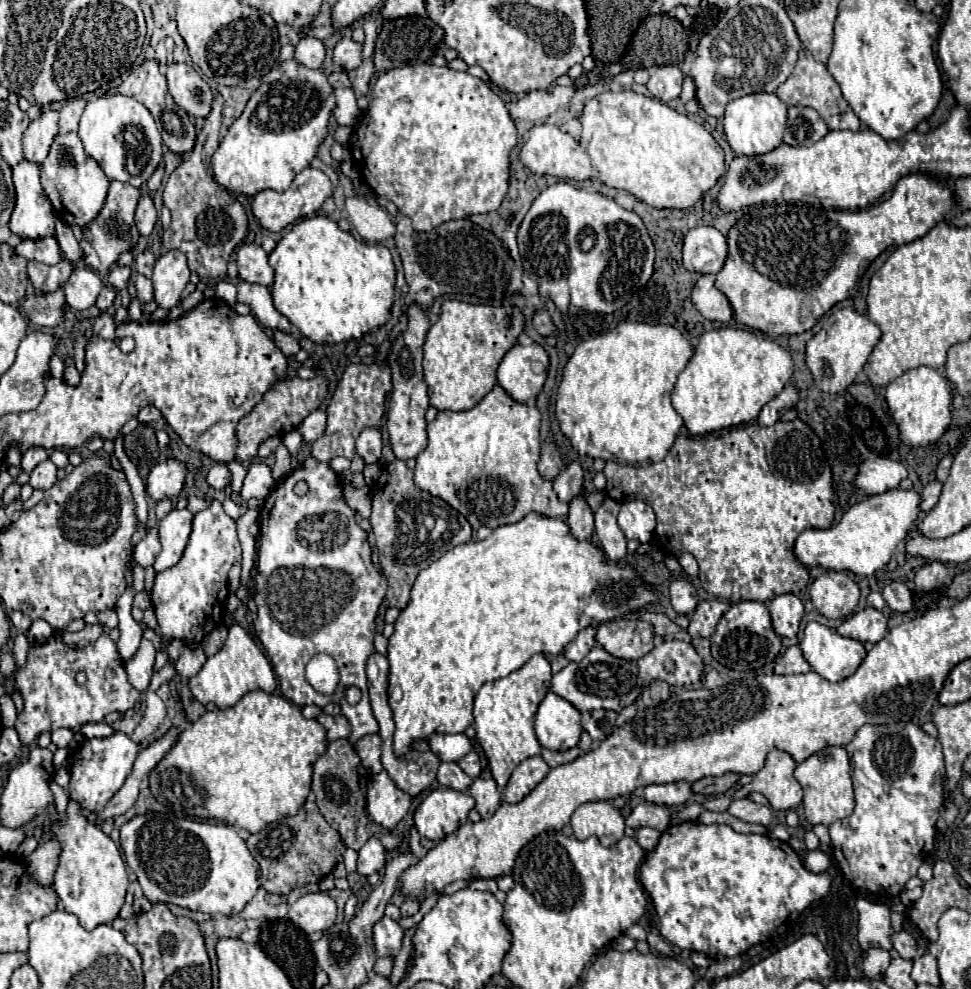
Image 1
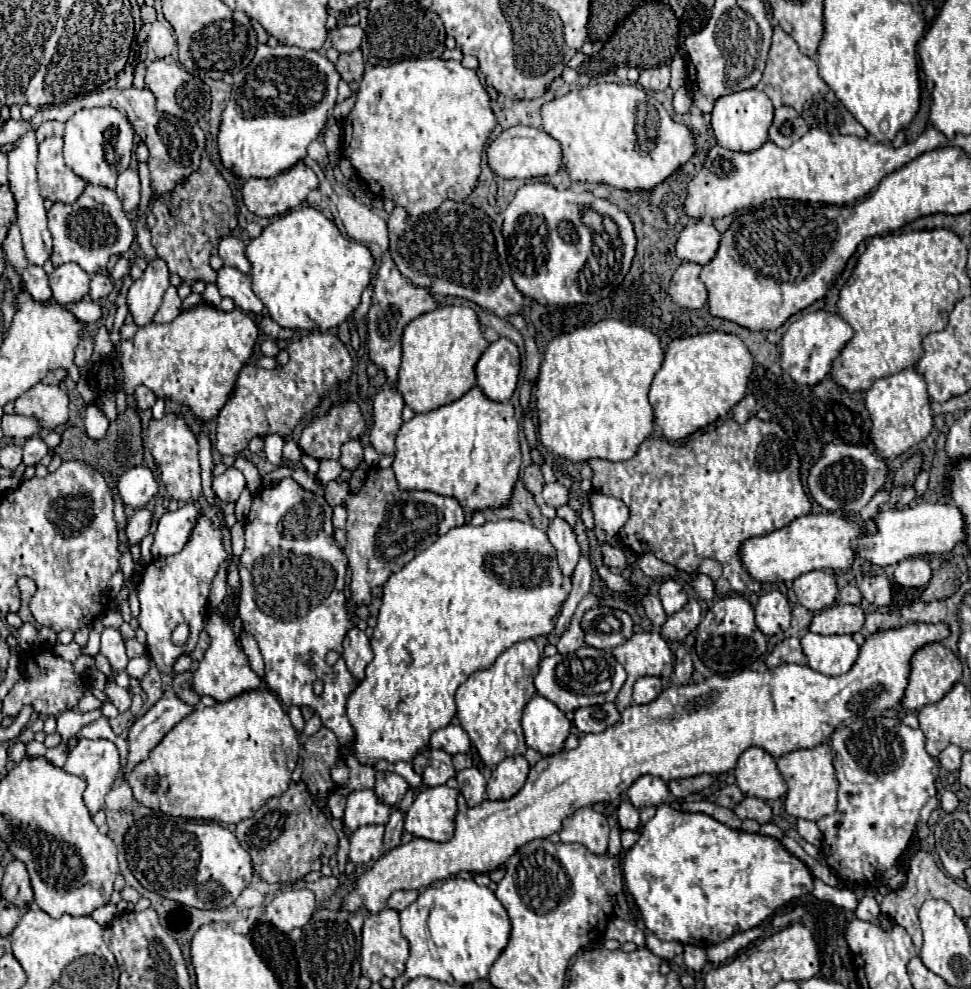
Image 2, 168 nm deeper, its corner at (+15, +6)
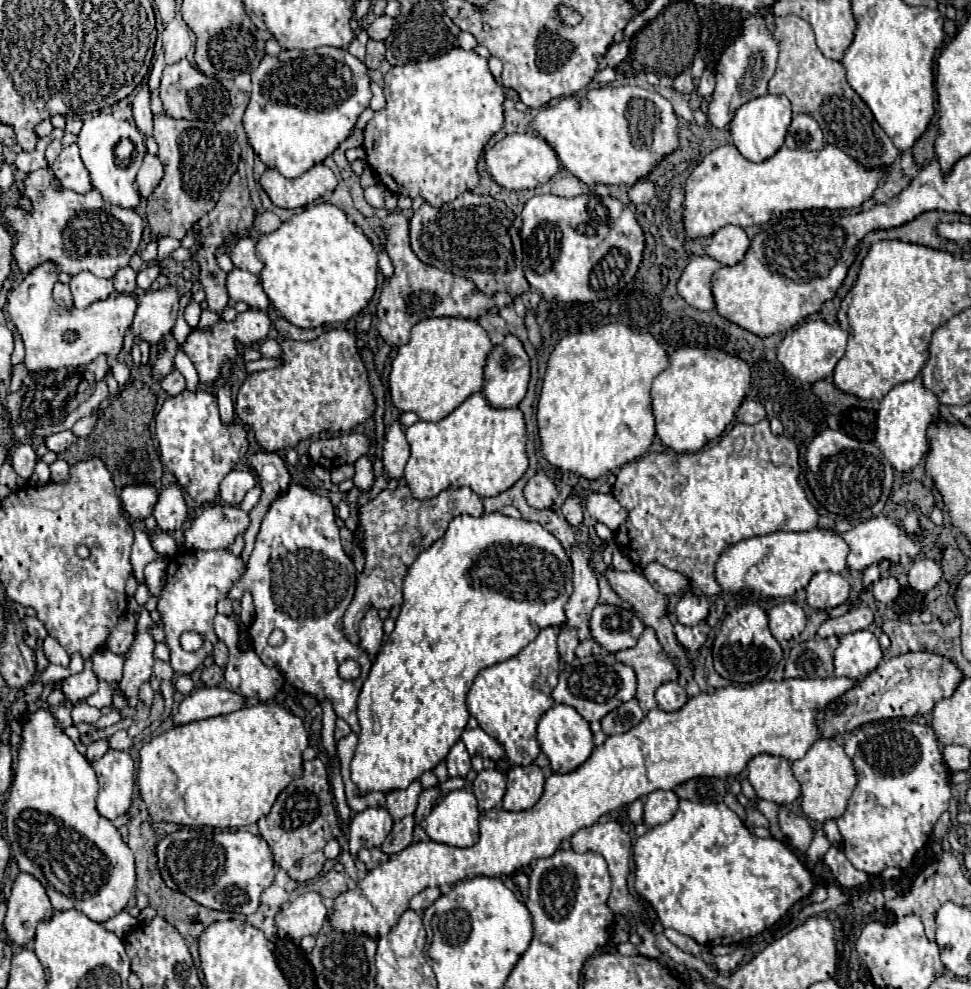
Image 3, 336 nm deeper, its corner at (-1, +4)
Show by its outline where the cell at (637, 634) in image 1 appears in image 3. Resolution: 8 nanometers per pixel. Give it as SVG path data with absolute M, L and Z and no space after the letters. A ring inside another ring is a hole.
M598 604L590 616L590 632L606 652L616 654L638 642L644 632L644 624L632 610Z

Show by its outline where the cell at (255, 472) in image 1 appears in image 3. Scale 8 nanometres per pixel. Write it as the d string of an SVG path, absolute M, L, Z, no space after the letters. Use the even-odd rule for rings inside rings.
M232 470L222 482L220 482L220 496L226 504L238 506L246 492L256 486L256 476L250 470Z

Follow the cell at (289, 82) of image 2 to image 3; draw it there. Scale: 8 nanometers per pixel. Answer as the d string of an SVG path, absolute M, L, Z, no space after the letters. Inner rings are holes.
M314 48L314 50L282 50L278 56L264 56L260 66L252 72L250 102L244 112L244 130L256 156L268 166L276 168L284 178L298 178L314 164L320 164L332 154L342 140L346 140L370 102L368 68L342 48Z

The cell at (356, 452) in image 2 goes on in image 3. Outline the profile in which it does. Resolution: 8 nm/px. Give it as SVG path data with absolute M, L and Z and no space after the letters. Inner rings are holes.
M362 456L356 460L356 474L354 474L354 486L360 490L370 490L374 484L372 474L372 460L368 456Z

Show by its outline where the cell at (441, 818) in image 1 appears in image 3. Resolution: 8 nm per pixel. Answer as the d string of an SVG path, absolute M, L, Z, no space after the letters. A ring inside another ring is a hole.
M452 790L426 818L426 834L448 846L472 846L478 842L478 806L470 790Z

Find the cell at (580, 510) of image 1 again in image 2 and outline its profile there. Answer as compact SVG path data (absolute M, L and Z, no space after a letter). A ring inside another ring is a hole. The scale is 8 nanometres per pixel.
M554 518L550 522L550 530L548 530L548 538L552 542L552 546L558 552L558 562L560 568L566 576L572 576L578 558L580 558L580 546L576 542L576 534L574 530L560 518Z

